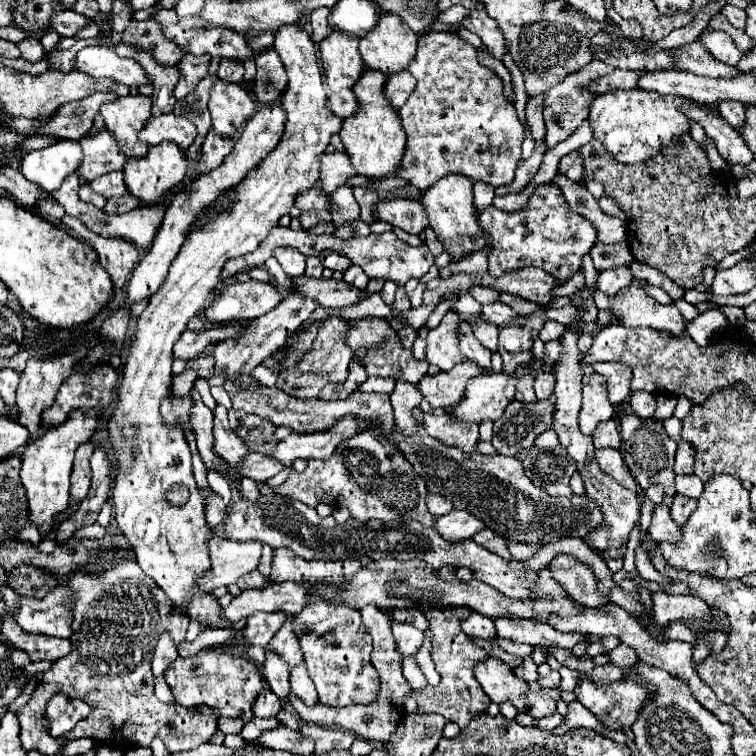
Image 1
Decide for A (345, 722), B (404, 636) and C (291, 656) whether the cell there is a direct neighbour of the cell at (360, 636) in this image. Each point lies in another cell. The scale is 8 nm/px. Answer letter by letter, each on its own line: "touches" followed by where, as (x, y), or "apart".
A: touches (372, 666)
B: apart
C: touches (297, 637)

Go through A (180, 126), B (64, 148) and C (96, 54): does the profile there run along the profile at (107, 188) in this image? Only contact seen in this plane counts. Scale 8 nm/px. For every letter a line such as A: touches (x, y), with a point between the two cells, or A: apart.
A: apart
B: apart
C: apart

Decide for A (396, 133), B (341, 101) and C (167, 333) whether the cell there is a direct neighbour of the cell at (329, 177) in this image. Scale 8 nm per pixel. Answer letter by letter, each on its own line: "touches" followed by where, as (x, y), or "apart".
A: touches (349, 162)
B: apart
C: touches (319, 168)

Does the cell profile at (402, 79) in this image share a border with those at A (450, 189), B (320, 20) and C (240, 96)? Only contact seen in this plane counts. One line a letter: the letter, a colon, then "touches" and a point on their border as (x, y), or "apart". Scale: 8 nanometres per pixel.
A: apart
B: apart
C: apart

